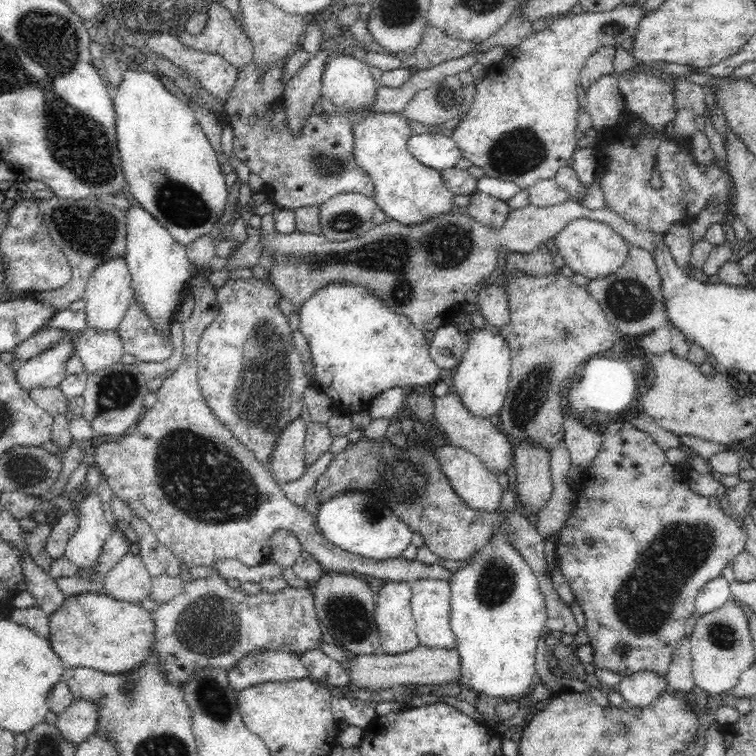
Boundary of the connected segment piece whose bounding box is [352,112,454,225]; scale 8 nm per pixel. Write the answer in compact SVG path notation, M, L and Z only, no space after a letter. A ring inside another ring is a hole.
M373 113L353 125L353 155L374 183L374 200L387 219L402 225L419 225L439 214L450 213L452 194L442 181L439 171L422 164L408 149L412 129L405 117L398 113Z

